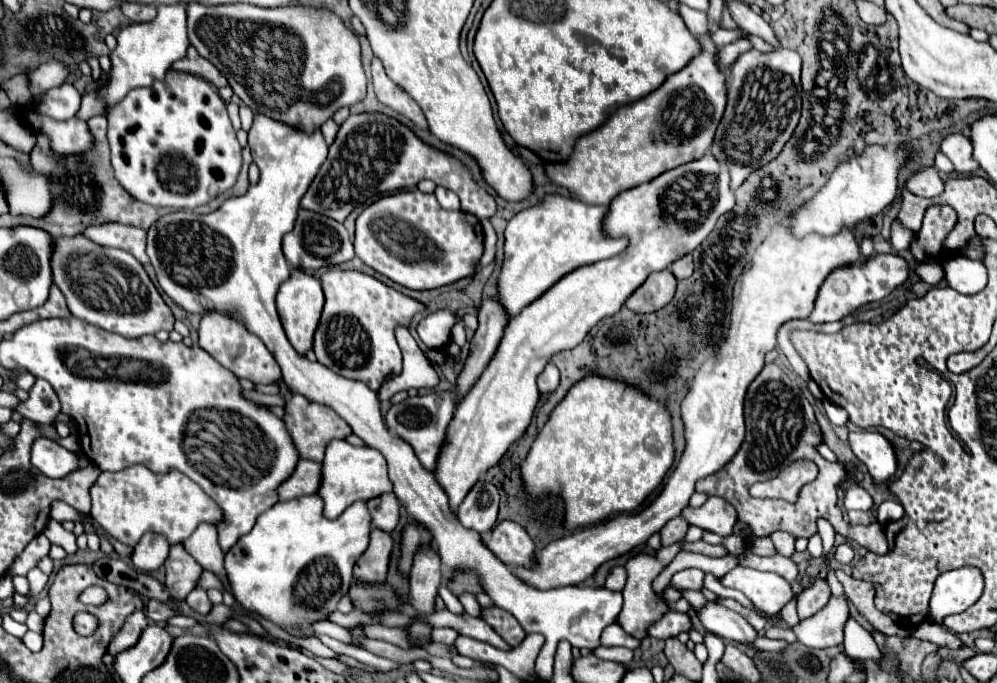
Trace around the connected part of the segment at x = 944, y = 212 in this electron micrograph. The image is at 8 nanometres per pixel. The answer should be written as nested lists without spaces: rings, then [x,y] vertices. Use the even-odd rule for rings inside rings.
[[[930,206],[924,214],[922,230],[915,236],[910,250],[916,259],[940,258],[942,242],[956,224],[956,212],[950,206]]]

